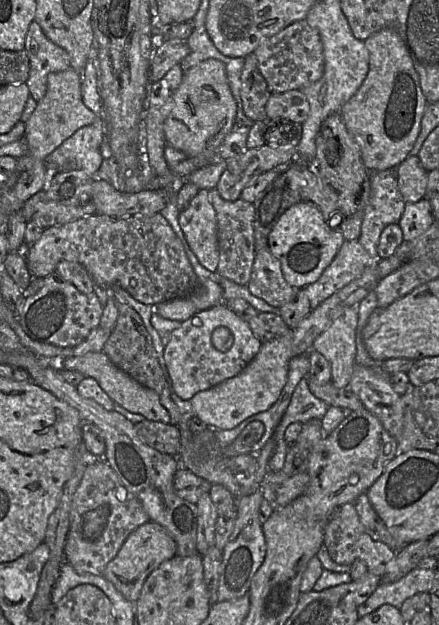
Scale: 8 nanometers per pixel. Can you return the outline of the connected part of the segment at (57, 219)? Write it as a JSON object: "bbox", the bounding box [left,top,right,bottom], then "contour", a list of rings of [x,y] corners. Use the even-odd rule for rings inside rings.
{"bbox":[20,190,97,229],"contour":[[[41,190],[25,201],[20,213],[26,222],[34,221],[45,229],[94,215],[97,209],[92,201],[79,206],[59,204],[49,200],[46,191]]]}

